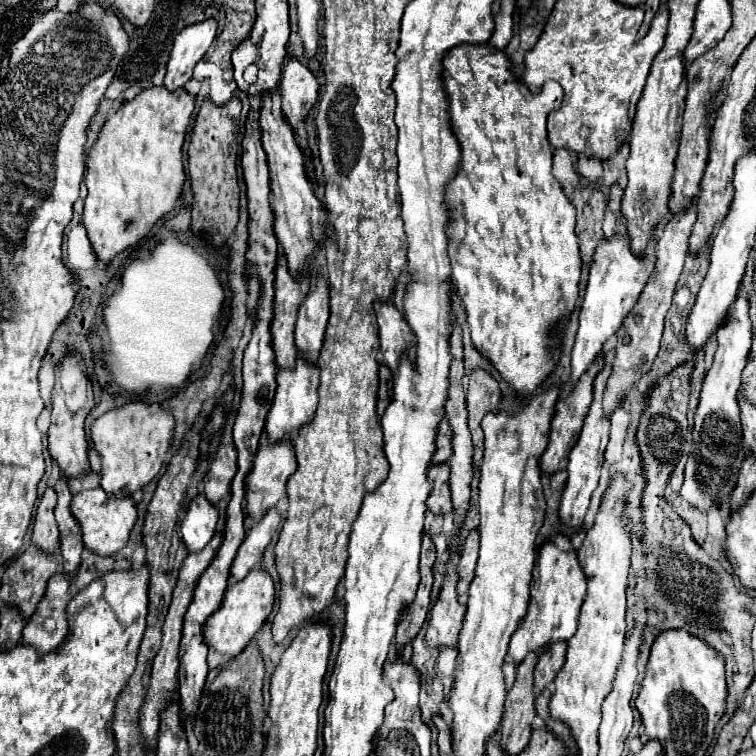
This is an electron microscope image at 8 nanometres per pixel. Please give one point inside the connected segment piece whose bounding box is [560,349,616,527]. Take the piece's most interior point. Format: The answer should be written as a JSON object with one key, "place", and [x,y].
{"place":[586,458]}

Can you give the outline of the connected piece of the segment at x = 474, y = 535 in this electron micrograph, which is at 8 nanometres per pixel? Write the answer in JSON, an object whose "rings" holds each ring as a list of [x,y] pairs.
{"rings":[[[472,529],[470,535],[466,537],[462,553],[460,553],[462,559],[460,559],[460,567],[458,567],[458,573],[460,573],[458,595],[464,595],[468,591],[468,585],[472,583],[472,577],[474,577],[474,571],[476,571],[478,543],[480,543],[480,533],[478,533],[478,529]]]}

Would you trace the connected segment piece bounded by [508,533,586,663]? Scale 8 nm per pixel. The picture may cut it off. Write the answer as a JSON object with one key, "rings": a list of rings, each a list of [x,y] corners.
{"rings":[[[562,533],[554,535],[538,551],[538,561],[534,565],[530,583],[528,613],[520,621],[516,633],[510,639],[508,653],[514,657],[516,663],[520,663],[530,651],[544,653],[554,641],[558,639],[568,641],[576,633],[580,605],[584,603],[584,589],[586,589],[584,573],[580,569],[580,563],[576,561],[576,551],[570,543],[570,537],[564,537]]]}

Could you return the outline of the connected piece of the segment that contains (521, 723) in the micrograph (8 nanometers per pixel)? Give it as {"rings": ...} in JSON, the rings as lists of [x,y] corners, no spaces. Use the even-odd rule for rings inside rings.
{"rings":[[[530,653],[516,667],[516,683],[506,695],[504,721],[500,725],[500,743],[508,753],[520,753],[532,735],[532,719],[536,717],[536,691],[534,691],[534,667],[536,653]]]}

